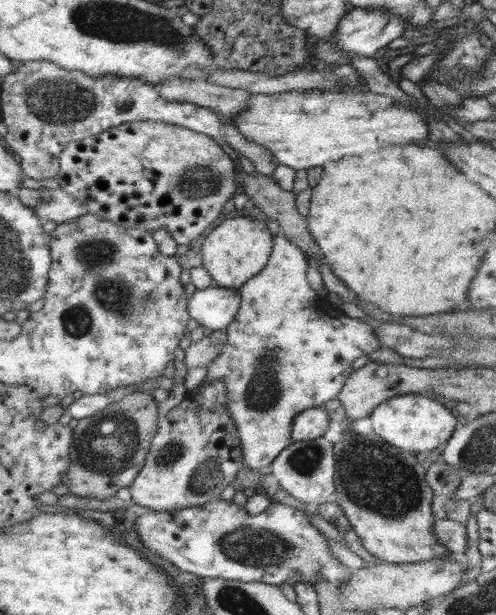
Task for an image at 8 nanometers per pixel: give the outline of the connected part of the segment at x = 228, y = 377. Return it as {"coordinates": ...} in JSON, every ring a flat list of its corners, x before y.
{"coordinates":[[283,233,274,236,274,251,271,255,270,263,259,275,239,289,243,300,241,301,241,309,239,309,235,321,227,326,226,332,228,338,223,353,218,355,207,366,206,378,199,385,201,388,203,388,203,386,213,386,213,384,219,380,227,386,228,402,226,403,226,407,228,407,230,411,232,420,235,422,239,437,242,441,241,447,242,451,244,451,244,463,251,469,258,470,261,469,261,467,272,465,275,458,294,442,294,423,298,414,301,414,302,411,309,408,321,408,327,401,338,399,340,391,343,390,347,379,349,379,353,373,353,361,357,361,357,359,363,357,363,355,368,356,370,353,373,353,373,351,377,351,381,346,375,330,369,323,366,323,363,319,353,319,353,317,345,315,339,307,332,306,324,297,317,295,317,290,311,289,311,285,309,285,309,281,307,281,307,269,309,269,309,265,311,265,311,261,307,259,305,252,297,247,295,243,291,243,291,241,287,239,287,236,283,235]]}

